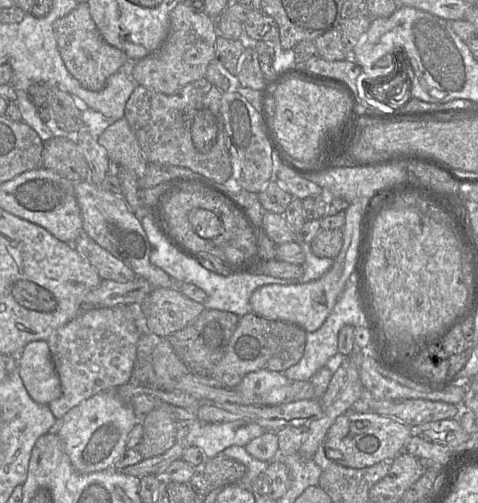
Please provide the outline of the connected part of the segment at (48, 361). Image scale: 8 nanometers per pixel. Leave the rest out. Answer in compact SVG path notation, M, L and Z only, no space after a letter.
M37 340L28 343L18 356L18 373L30 397L48 405L62 394L48 343Z

